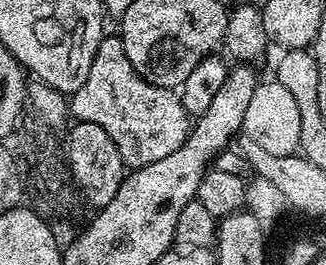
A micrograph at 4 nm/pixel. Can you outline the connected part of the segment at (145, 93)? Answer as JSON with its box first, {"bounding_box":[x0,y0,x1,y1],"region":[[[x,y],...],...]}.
{"bounding_box":[71,34,191,169],"region":[[[105,34],[99,42],[91,70],[83,86],[71,96],[71,116],[77,122],[95,122],[107,132],[126,169],[151,166],[183,146],[191,129],[191,117],[174,89],[147,82],[131,66],[120,35]]]}

